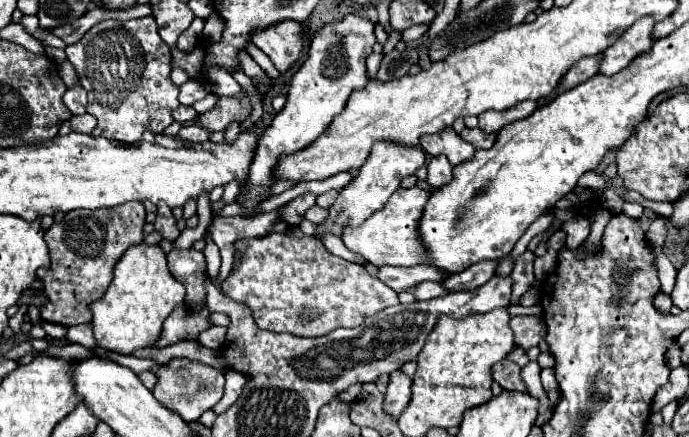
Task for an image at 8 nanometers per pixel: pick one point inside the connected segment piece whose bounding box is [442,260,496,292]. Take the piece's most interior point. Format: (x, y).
(471, 278)

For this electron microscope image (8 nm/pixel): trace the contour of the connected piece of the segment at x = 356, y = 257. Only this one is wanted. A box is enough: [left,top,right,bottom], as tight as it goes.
[324,234,368,264]

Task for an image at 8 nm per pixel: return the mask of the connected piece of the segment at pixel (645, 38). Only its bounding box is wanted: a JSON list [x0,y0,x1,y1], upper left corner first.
[598,18,656,76]

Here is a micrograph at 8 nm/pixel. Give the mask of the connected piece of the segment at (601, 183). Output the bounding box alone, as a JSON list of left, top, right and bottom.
[578,170,606,190]

